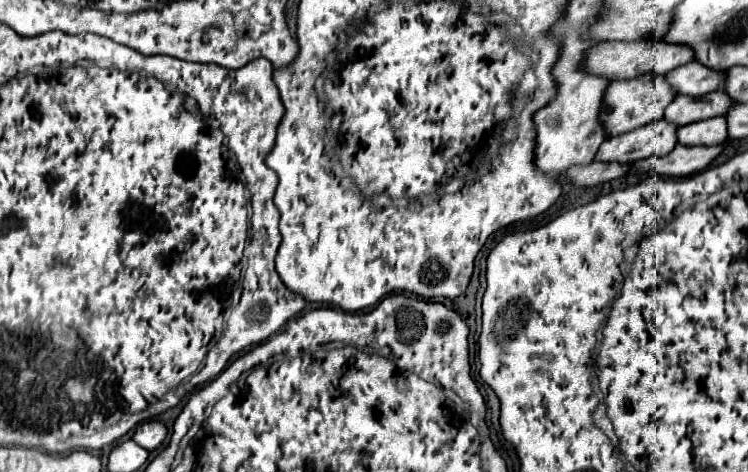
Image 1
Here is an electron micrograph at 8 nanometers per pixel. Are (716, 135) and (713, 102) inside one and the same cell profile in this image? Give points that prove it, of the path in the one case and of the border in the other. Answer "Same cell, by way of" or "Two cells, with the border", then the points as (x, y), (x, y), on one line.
Two cells, with the border (678, 127), (686, 126), (687, 124), (693, 124), (693, 122), (701, 122), (701, 120), (708, 120), (709, 118), (724, 116)

